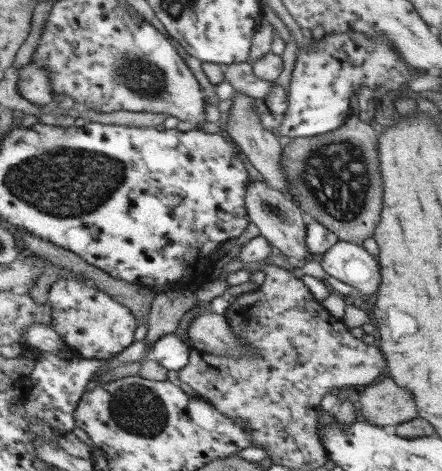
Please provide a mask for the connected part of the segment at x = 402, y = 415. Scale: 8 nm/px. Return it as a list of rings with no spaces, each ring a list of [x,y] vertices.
[[[391,375],[368,385],[359,393],[361,413],[368,423],[385,429],[408,422],[418,416],[414,399],[407,388],[398,386]]]

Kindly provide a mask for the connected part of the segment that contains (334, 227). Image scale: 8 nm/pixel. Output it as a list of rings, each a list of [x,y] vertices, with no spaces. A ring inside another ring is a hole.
[[[357,116],[351,117],[336,131],[328,132],[308,138],[293,139],[285,147],[284,172],[288,176],[291,191],[295,194],[294,200],[298,205],[338,236],[340,241],[350,241],[362,245],[366,238],[374,236],[375,228],[381,219],[383,209],[382,176],[380,174],[380,160],[378,160],[379,134],[366,121]]]

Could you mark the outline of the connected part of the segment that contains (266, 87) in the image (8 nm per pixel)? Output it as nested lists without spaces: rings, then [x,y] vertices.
[[[250,62],[228,65],[224,67],[224,70],[225,79],[232,84],[235,90],[254,96],[256,99],[268,98],[276,86],[275,82],[258,78]]]

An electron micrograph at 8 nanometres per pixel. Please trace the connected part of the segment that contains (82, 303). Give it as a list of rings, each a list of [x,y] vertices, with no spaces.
[[[62,278],[51,287],[48,301],[54,309],[54,328],[72,349],[86,359],[111,360],[136,343],[138,318],[128,305],[112,295],[86,287],[84,282]]]

